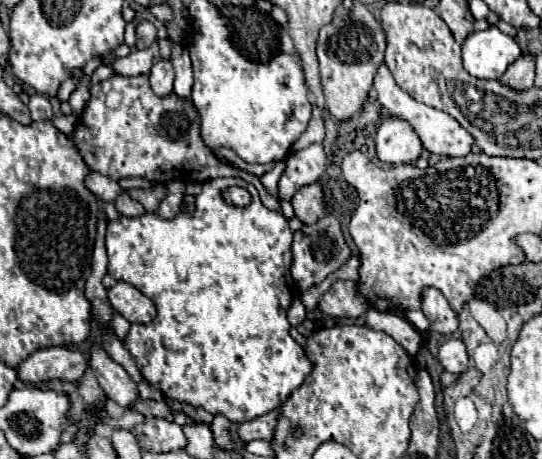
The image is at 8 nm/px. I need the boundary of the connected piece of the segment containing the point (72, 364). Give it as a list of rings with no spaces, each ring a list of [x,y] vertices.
[[[49,346],[31,354],[25,362],[17,366],[19,380],[29,384],[39,384],[45,380],[67,380],[77,382],[89,364],[89,354],[81,350],[71,350],[67,346]]]

